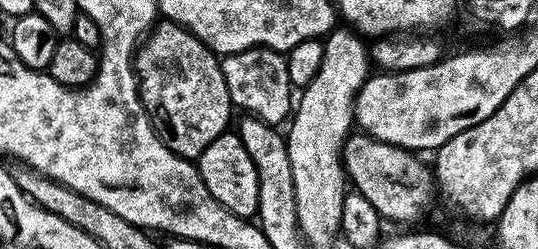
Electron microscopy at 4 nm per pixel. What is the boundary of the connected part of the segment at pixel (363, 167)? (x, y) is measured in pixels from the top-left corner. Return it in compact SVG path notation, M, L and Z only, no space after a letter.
M352 133L346 139L346 145L342 148L342 166L346 169L346 178L352 184L353 190L358 191L368 201L372 201L372 209L382 216L383 220L394 223L414 223L417 219L422 219L426 215L426 210L436 199L436 175L425 163L425 158L419 157L415 152L388 145L379 139L373 139L371 135L365 133Z

